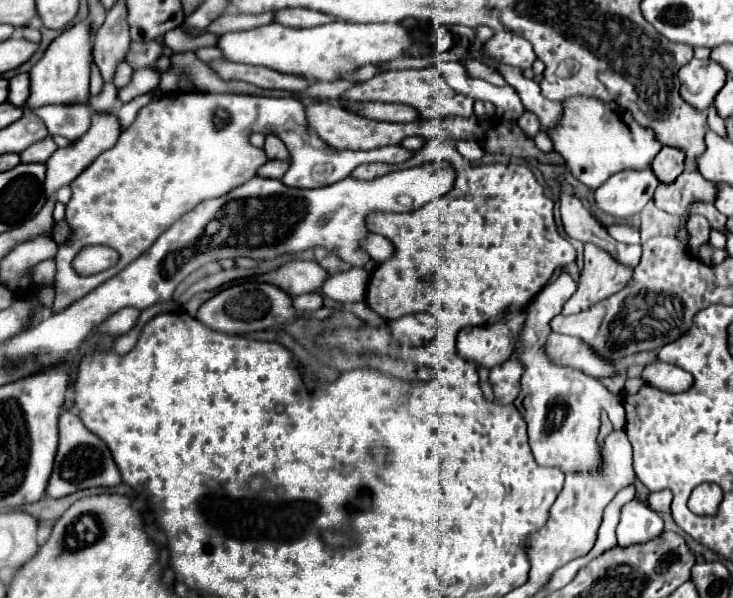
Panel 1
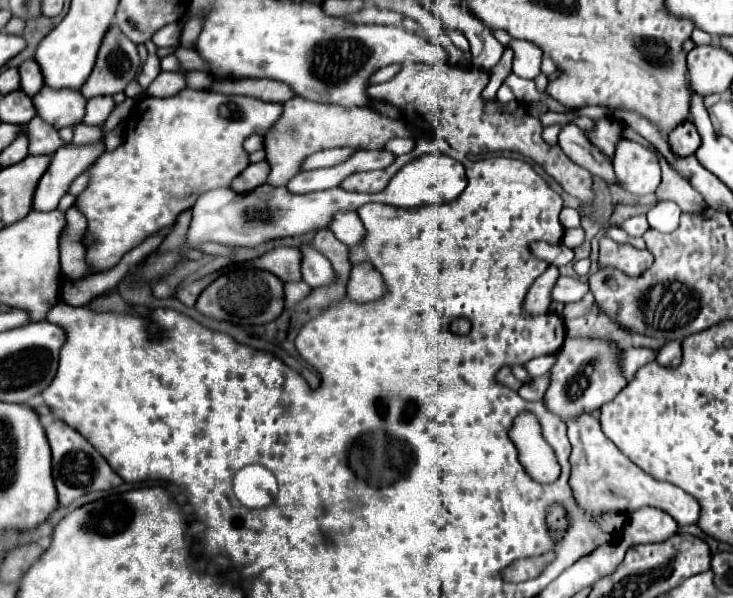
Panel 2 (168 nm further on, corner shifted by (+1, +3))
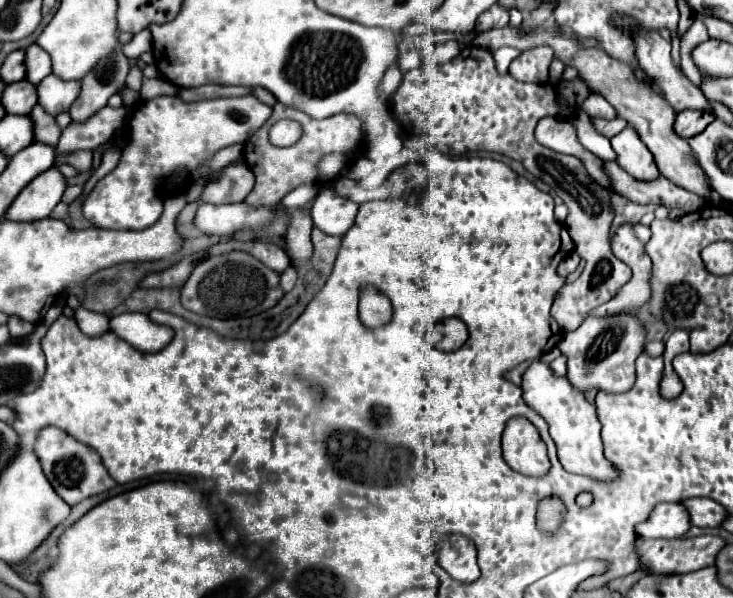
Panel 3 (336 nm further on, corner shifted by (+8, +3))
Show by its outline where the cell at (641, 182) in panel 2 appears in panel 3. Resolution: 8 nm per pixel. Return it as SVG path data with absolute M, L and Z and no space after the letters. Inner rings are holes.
M624 128L610 140L610 144L616 152L616 164L620 164L620 168L624 168L632 178L656 180L656 176L660 176L650 150L638 138L634 128Z

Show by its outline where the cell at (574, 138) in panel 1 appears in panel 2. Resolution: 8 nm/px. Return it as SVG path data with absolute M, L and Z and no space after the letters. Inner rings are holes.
M603 118L597 120L595 130L589 134L589 140L601 148L603 154L613 156L615 144L621 138L621 124L615 118Z

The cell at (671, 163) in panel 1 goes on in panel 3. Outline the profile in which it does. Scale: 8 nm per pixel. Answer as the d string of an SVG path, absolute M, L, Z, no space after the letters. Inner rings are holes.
M684 110L684 112L676 114L674 130L676 130L676 134L678 134L680 138L692 138L692 136L700 134L712 120L714 120L714 116L710 116L708 112Z

